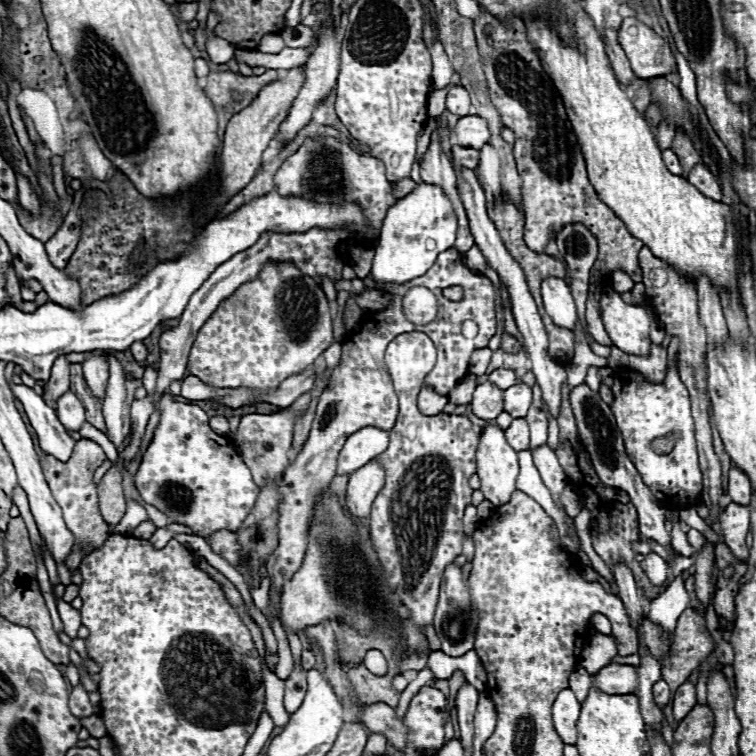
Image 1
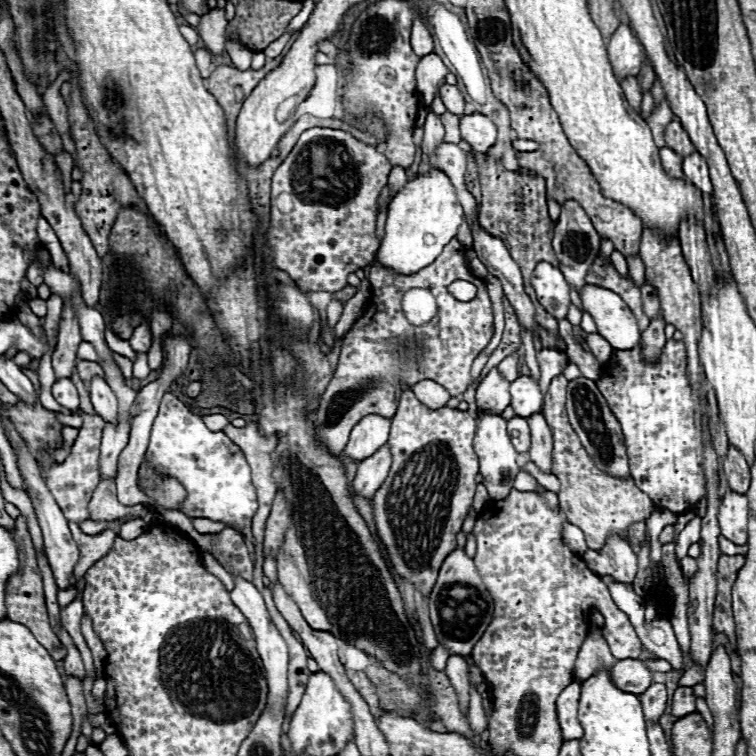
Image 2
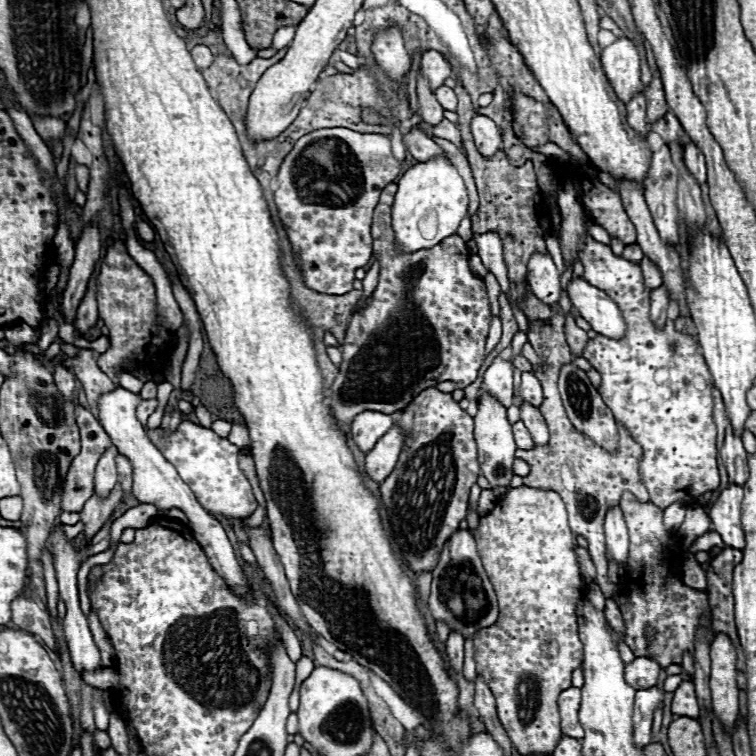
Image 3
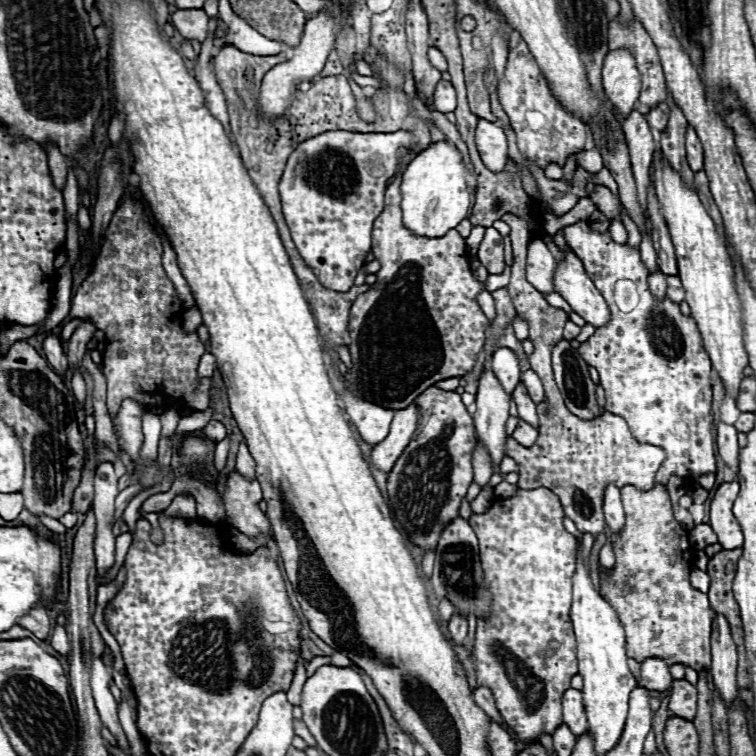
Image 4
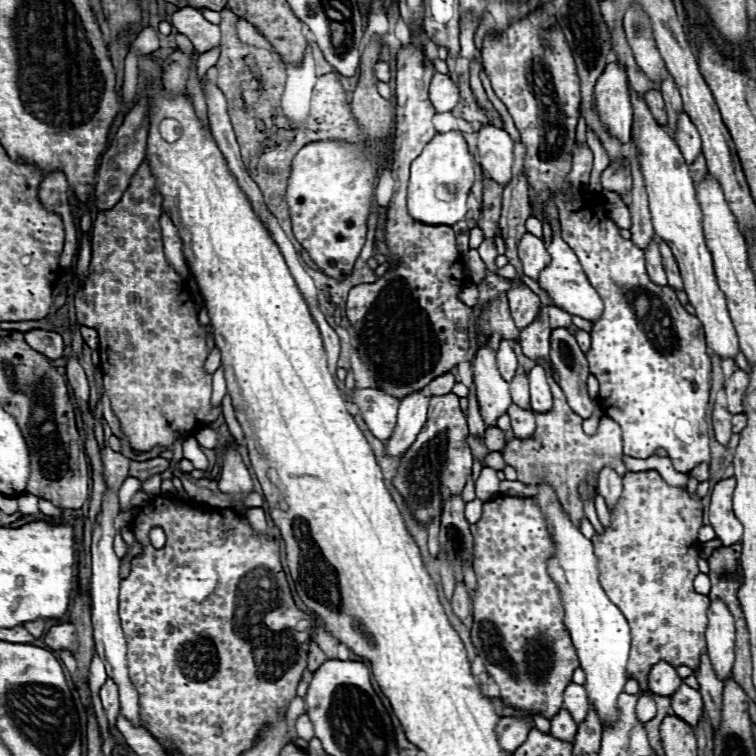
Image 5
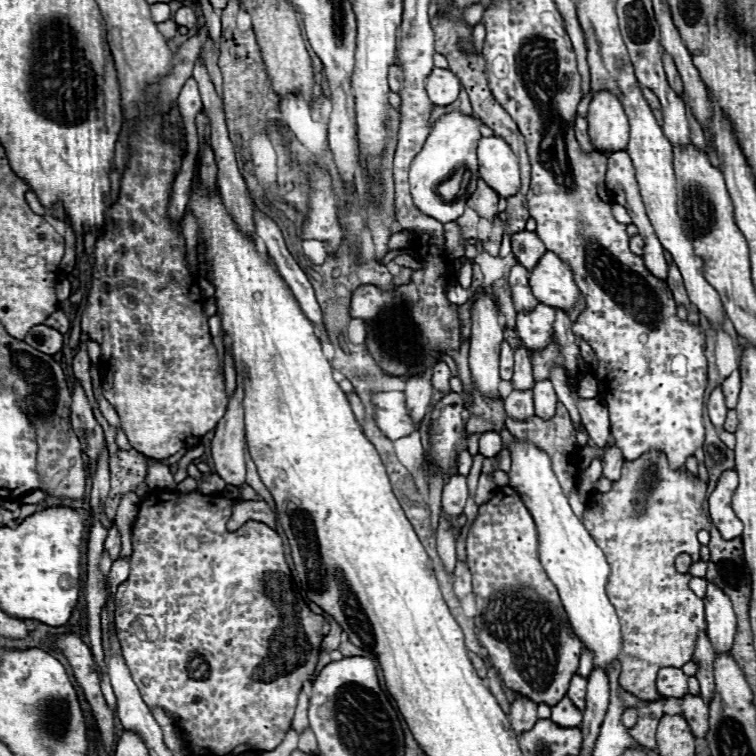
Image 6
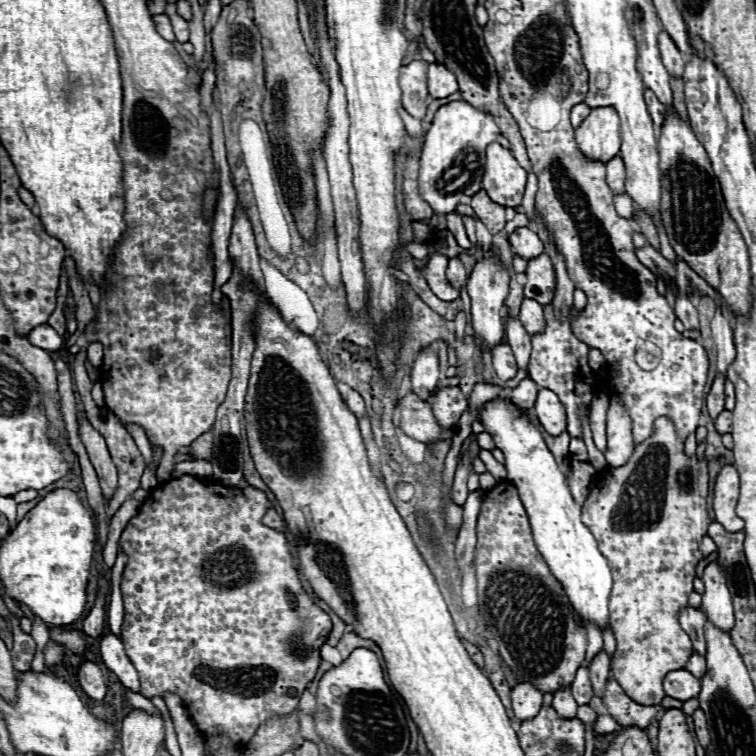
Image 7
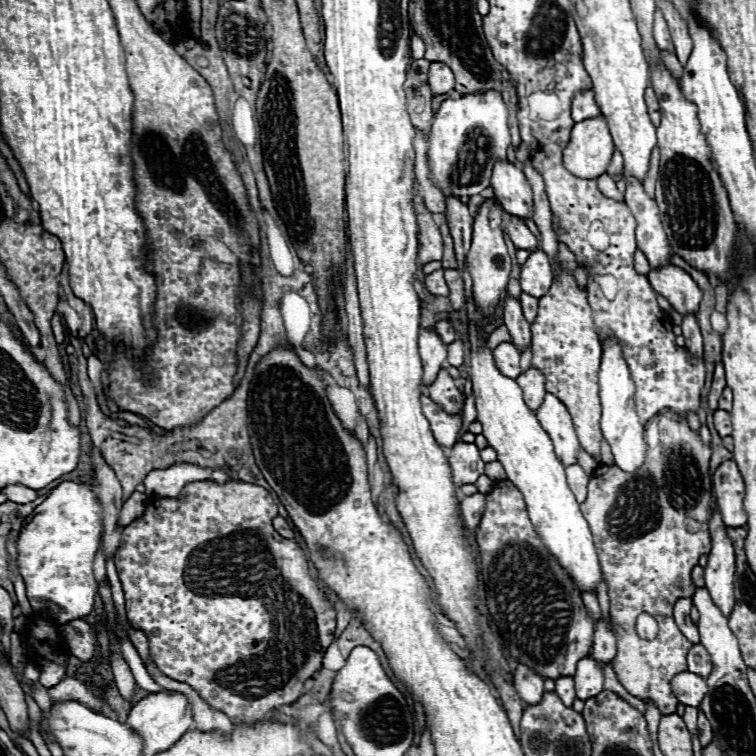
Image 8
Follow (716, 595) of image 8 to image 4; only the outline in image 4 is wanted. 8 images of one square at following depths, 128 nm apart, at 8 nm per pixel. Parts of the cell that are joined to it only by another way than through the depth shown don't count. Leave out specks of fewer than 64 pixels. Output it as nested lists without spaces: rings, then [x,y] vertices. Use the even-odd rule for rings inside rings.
[[[722,614],[712,622],[712,666],[710,674],[720,698],[730,706],[738,698],[736,686],[736,644],[730,636],[730,626]]]

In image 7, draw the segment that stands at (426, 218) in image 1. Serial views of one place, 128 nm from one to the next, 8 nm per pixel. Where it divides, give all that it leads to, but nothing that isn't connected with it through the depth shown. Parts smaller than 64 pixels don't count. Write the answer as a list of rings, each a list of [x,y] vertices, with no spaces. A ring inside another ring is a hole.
[[[450,102],[436,112],[436,116],[432,120],[432,126],[430,126],[430,130],[426,132],[426,138],[424,138],[422,156],[420,156],[420,170],[418,170],[418,184],[420,182],[428,184],[428,190],[422,194],[422,198],[434,208],[434,212],[448,214],[458,206],[462,196],[472,196],[474,192],[478,192],[482,188],[480,180],[482,180],[482,172],[484,172],[484,150],[492,140],[496,140],[498,134],[500,134],[500,130],[494,122],[494,116],[486,114],[482,110],[476,110],[468,102]],[[458,162],[462,164],[462,168],[472,170],[470,182],[464,184],[460,188],[460,192],[446,194],[446,192],[438,190],[436,182],[442,178],[442,174],[448,168],[452,168]]]

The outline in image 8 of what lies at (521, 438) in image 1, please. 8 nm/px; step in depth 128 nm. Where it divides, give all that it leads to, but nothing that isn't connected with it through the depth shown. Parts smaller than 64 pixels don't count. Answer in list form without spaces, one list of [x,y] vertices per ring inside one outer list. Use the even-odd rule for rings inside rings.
[[[530,368],[524,374],[520,374],[516,378],[516,382],[518,382],[518,386],[524,392],[524,402],[528,404],[528,408],[530,410],[538,410],[538,406],[544,400],[544,394],[546,394],[546,390],[544,390],[544,376],[536,368]]]

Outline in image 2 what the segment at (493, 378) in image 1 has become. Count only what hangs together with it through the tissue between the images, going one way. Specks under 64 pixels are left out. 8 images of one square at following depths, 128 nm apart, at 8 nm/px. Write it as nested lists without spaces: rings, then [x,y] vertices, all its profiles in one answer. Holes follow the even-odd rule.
[[[518,354],[508,356],[496,366],[498,372],[502,372],[502,376],[506,376],[506,380],[510,380],[510,382],[514,382],[518,378],[518,358],[520,358]]]

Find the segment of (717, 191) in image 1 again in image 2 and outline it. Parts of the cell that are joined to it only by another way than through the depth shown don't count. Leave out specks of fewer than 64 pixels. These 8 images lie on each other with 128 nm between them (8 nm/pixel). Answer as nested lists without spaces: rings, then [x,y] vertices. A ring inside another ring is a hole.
[[[694,152],[690,156],[684,158],[684,176],[696,186],[700,188],[704,194],[712,194],[712,184],[710,184],[710,176],[708,176],[708,166],[706,160]]]

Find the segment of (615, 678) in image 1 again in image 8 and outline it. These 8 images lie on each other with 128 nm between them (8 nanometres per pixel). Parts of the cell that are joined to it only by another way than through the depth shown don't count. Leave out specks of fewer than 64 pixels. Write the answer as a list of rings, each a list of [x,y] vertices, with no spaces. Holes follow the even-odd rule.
[[[680,672],[672,678],[670,682],[672,686],[672,692],[676,694],[678,702],[686,704],[686,706],[698,706],[704,698],[704,694],[708,692],[708,686],[706,686],[706,680],[700,678],[698,674],[692,674],[692,672]]]

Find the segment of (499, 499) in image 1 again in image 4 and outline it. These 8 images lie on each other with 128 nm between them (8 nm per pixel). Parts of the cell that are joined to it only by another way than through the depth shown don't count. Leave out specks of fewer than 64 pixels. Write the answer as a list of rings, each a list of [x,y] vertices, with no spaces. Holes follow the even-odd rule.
[[[484,370],[480,376],[476,406],[478,406],[478,410],[474,412],[476,436],[492,458],[494,474],[500,474],[498,466],[506,456],[506,440],[508,440],[506,420],[508,420],[510,396],[502,390],[500,382],[494,378],[490,370]]]

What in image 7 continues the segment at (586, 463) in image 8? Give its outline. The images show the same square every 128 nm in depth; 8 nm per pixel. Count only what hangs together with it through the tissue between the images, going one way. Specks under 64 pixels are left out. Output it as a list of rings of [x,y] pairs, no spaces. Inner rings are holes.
[[[572,438],[570,440],[570,452],[572,452],[572,458],[574,460],[584,462],[588,458],[588,452],[586,452],[586,446],[584,446],[584,440],[582,438]]]

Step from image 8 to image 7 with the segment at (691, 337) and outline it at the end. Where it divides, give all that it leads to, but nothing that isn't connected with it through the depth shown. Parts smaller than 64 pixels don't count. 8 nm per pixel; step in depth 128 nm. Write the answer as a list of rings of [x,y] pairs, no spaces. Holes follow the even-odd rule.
[[[676,296],[676,304],[674,304],[674,312],[676,316],[682,320],[682,324],[690,330],[690,328],[698,328],[698,312],[694,308],[694,304],[690,302],[688,296]]]

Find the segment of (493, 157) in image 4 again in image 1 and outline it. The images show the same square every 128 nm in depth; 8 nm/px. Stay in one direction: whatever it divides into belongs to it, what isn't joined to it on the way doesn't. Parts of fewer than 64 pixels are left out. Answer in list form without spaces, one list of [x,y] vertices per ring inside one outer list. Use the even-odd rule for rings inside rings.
[[[464,116],[458,120],[454,126],[456,134],[456,144],[464,148],[474,148],[480,150],[488,140],[490,140],[490,130],[486,122],[478,116]]]

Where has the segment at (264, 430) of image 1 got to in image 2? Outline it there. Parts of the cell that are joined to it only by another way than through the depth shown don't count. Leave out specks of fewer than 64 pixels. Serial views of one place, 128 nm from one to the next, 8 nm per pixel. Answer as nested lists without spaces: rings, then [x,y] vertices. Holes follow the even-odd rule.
[[[248,422],[244,428],[234,428],[232,424],[228,424],[224,428],[224,434],[242,448],[242,452],[246,454],[246,460],[252,468],[252,482],[256,486],[256,492],[258,492],[258,502],[260,502],[260,508],[256,512],[256,516],[252,518],[252,534],[256,538],[256,568],[254,568],[254,576],[256,580],[262,578],[262,562],[264,562],[264,556],[262,556],[262,538],[264,538],[264,526],[266,526],[266,518],[270,514],[270,506],[272,506],[272,500],[274,500],[274,494],[276,494],[276,484],[274,484],[274,478],[272,478],[272,472],[274,472],[274,462],[272,462],[272,452],[278,444],[278,436],[264,436],[258,428],[258,422]]]

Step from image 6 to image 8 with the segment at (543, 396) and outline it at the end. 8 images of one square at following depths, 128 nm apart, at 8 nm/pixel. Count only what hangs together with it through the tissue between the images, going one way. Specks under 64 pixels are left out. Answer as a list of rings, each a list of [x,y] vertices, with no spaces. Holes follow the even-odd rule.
[[[546,394],[542,406],[536,410],[536,416],[542,424],[542,428],[548,432],[548,436],[554,442],[554,452],[562,460],[564,466],[576,464],[576,452],[580,448],[572,418],[566,412],[566,406],[556,398]]]

